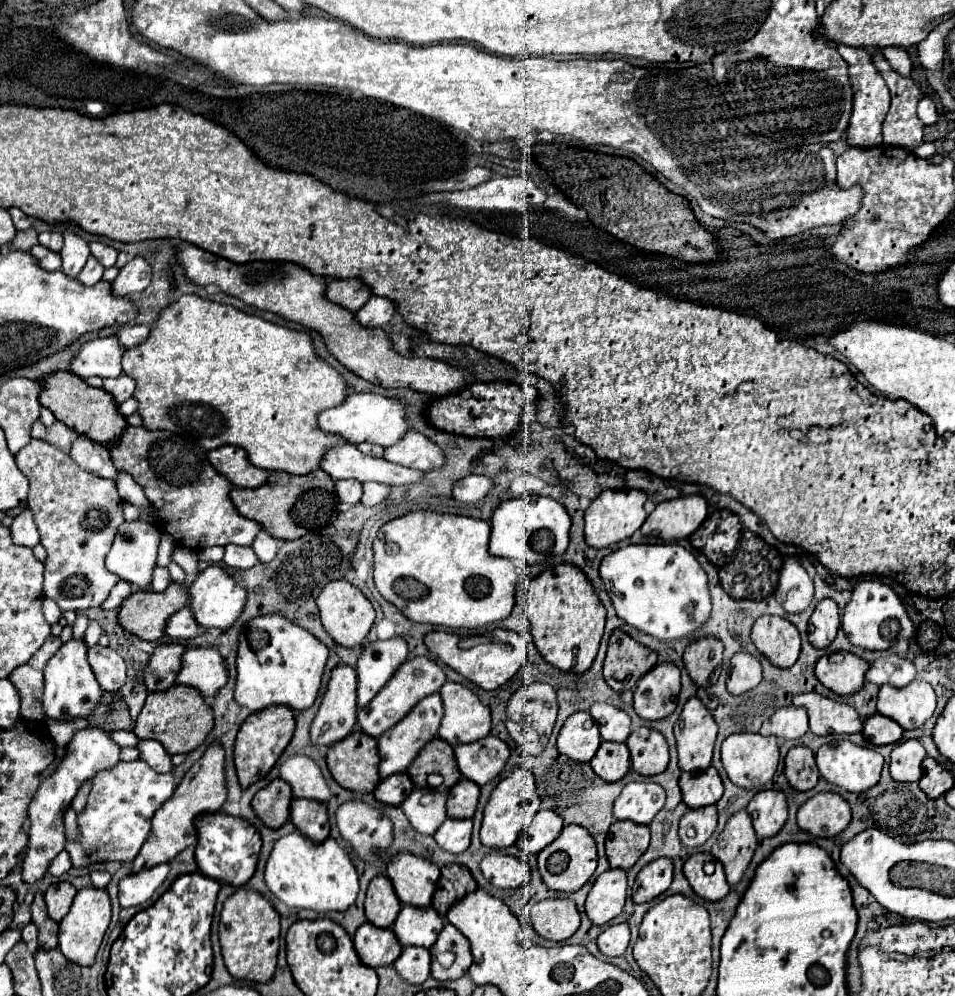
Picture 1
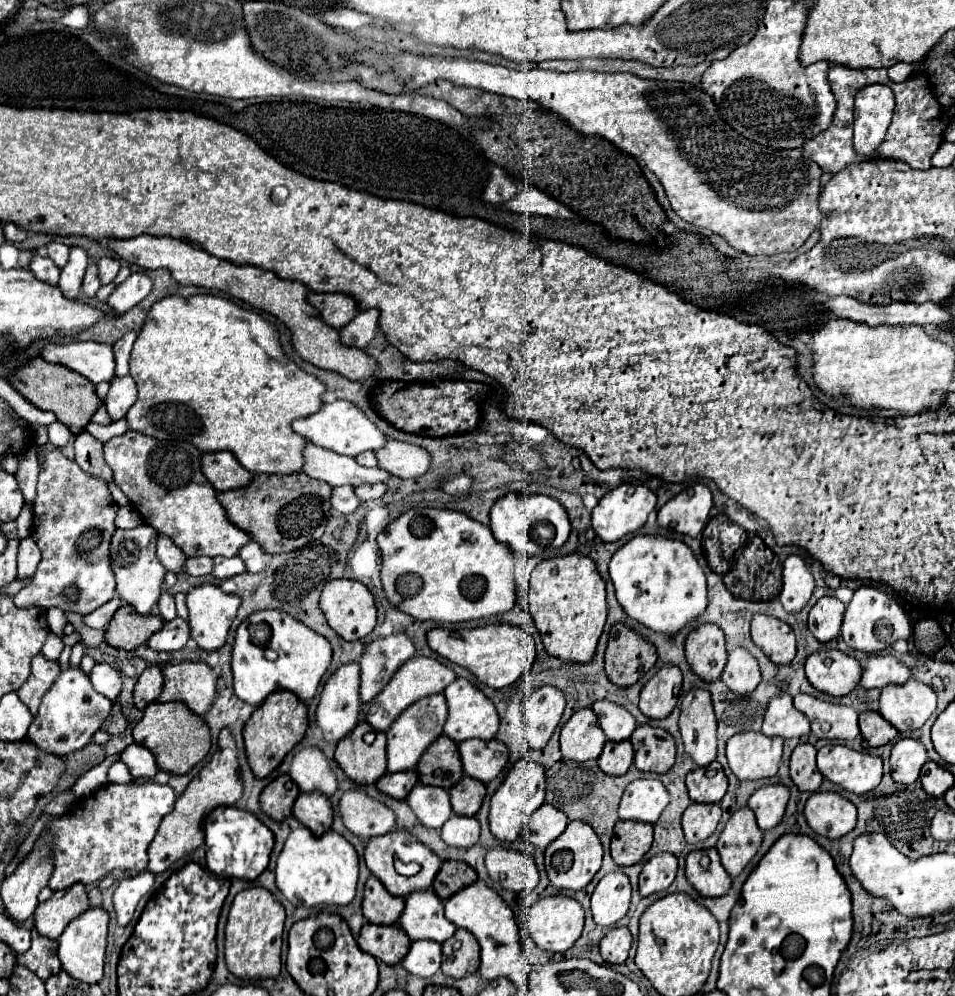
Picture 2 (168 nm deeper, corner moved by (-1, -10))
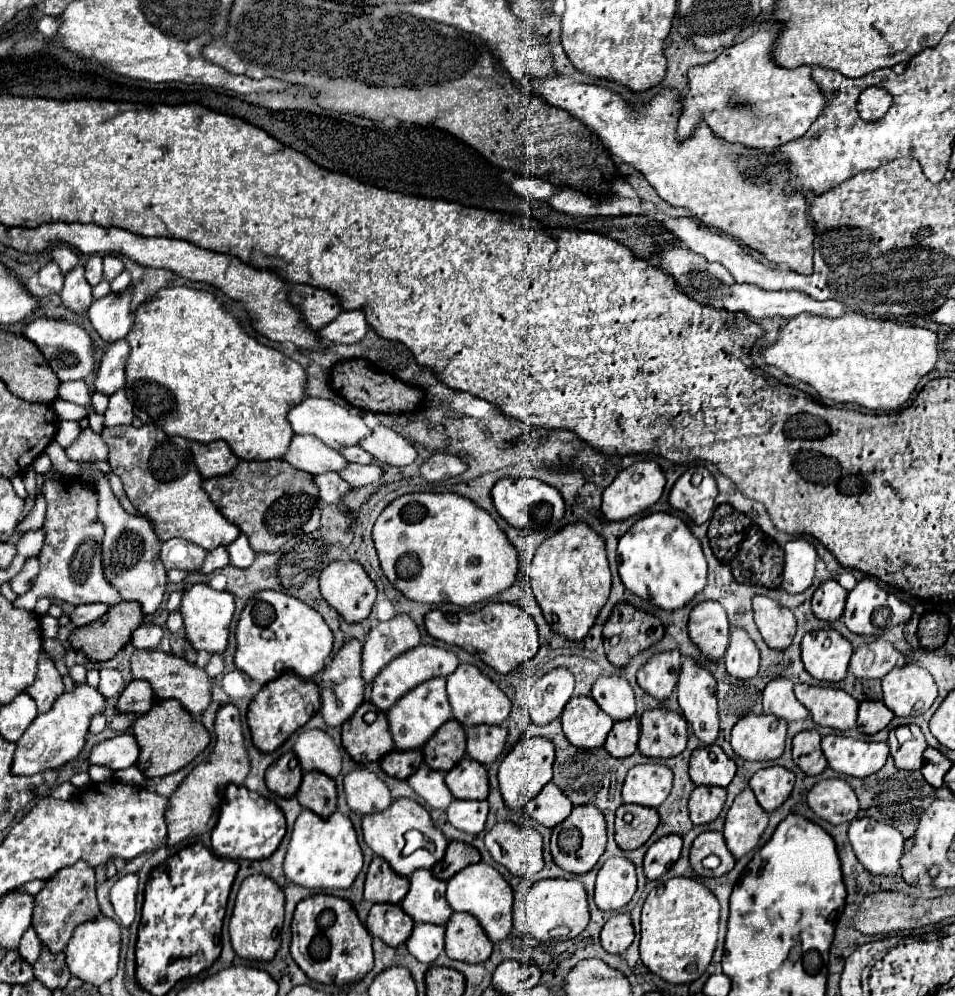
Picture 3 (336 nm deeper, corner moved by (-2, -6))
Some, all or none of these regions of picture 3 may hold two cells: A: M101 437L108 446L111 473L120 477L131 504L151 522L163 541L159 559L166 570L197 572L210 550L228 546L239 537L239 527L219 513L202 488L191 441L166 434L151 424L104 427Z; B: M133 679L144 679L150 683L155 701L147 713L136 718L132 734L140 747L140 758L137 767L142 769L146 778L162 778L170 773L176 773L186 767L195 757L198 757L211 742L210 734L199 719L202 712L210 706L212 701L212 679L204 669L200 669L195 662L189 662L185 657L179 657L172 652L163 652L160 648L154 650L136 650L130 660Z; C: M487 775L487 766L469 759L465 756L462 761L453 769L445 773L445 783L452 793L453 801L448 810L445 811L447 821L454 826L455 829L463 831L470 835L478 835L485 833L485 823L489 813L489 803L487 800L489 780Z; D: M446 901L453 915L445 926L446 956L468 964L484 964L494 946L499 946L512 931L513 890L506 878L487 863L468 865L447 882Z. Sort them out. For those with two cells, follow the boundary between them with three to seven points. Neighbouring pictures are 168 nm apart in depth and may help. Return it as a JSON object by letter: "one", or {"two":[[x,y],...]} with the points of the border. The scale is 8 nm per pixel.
{"A":{"two":[[163,542],[169,538],[181,537],[202,546],[208,551]]},"B":{"two":[[155,698],[176,698],[198,718]]},"C":{"two":[[453,798],[470,799],[486,800]]},"D":{"two":[[453,912],[462,911],[471,914],[477,920],[493,946]]}}

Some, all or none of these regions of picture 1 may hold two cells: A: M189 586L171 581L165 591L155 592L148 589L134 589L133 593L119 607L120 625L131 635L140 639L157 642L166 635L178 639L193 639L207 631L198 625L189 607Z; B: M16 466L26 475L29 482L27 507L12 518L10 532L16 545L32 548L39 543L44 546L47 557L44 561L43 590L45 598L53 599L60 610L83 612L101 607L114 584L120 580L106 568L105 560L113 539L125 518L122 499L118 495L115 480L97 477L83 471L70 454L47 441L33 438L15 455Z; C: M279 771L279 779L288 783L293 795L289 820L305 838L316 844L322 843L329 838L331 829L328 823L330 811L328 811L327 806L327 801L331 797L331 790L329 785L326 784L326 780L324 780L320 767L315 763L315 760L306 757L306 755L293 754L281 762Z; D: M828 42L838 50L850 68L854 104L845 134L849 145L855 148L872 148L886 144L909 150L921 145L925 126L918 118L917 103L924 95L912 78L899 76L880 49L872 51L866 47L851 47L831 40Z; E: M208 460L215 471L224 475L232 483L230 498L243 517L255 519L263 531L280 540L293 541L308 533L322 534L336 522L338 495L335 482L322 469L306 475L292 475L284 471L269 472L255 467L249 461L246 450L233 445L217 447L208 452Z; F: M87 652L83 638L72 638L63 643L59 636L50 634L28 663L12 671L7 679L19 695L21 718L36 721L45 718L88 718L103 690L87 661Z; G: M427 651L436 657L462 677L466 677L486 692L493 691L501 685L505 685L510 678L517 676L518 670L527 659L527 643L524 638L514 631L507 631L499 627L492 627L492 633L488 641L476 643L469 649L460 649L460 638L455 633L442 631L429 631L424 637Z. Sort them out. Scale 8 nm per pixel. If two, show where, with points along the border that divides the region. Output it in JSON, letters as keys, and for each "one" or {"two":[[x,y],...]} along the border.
{"A":{"two":[[188,606],[180,608],[167,621],[165,634]]},"B":{"two":[[27,505],[31,511],[40,542]]},"C":{"two":[[293,798],[303,797],[326,803]]},"D":{"two":[[872,51],[873,64],[890,94],[890,104],[882,121],[883,143]]},"E":{"two":[[269,472],[264,482],[255,488],[233,487]]},"F":{"two":[[63,643],[47,661],[42,672],[42,706],[45,717]]},"G":"one"}

